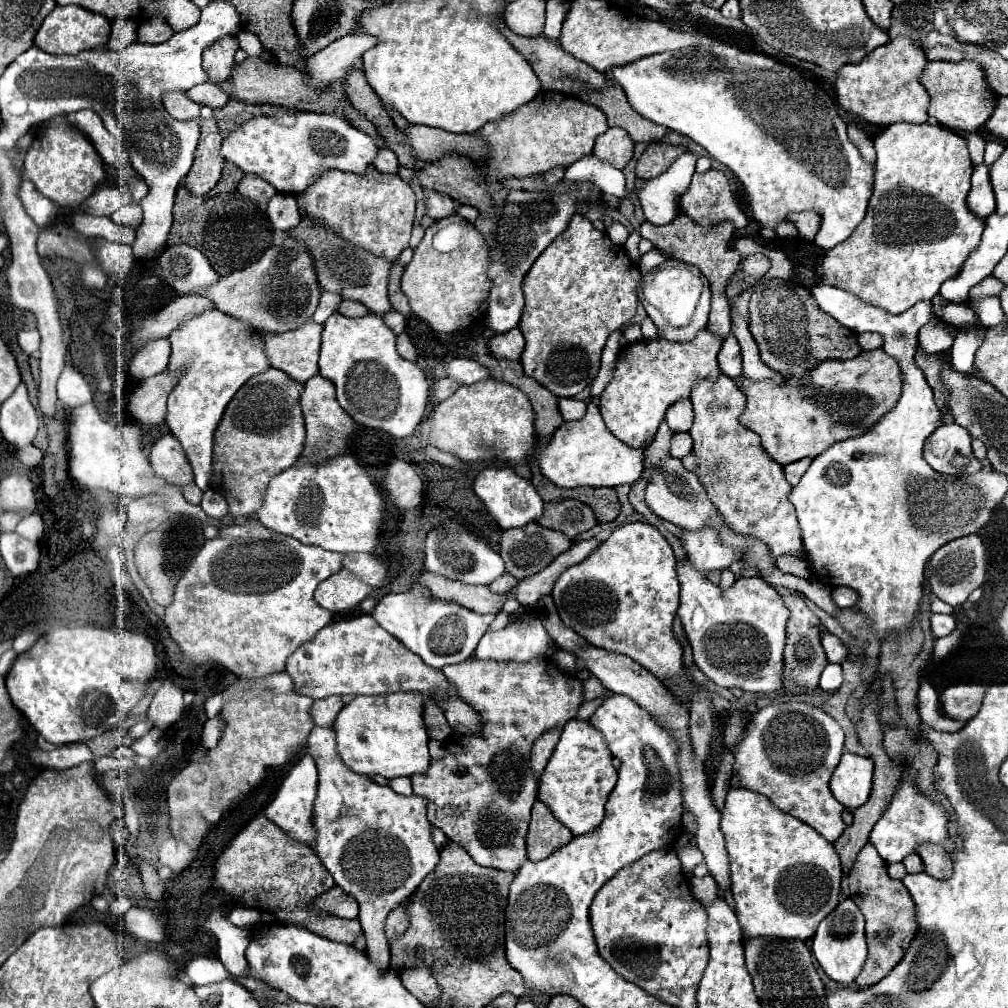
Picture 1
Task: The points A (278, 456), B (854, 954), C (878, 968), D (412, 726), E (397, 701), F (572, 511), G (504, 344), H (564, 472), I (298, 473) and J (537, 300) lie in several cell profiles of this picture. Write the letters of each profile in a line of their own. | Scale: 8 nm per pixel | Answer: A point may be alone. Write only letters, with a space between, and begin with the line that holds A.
A
B
C
D E
F
G
H
I
J

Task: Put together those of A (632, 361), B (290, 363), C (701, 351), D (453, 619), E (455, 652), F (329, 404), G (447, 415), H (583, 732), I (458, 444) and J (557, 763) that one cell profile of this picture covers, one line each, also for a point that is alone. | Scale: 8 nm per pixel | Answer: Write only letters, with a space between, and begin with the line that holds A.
A C
B
D E
F
G I
H J

